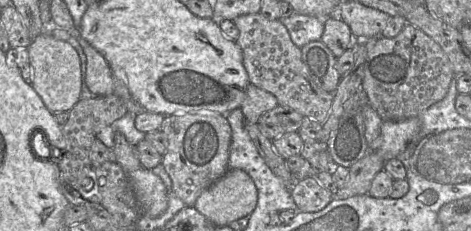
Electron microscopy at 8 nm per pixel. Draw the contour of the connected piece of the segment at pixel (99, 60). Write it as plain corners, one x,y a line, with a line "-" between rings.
78,39
86,55
86,84
95,96
108,96
114,93
113,72
104,56
85,39

